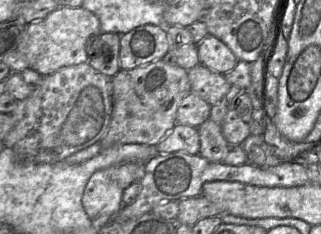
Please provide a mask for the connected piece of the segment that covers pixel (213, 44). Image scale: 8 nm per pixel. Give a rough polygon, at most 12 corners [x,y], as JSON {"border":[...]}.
{"border":[[211,34],[197,44],[200,64],[222,75],[238,62]]}

